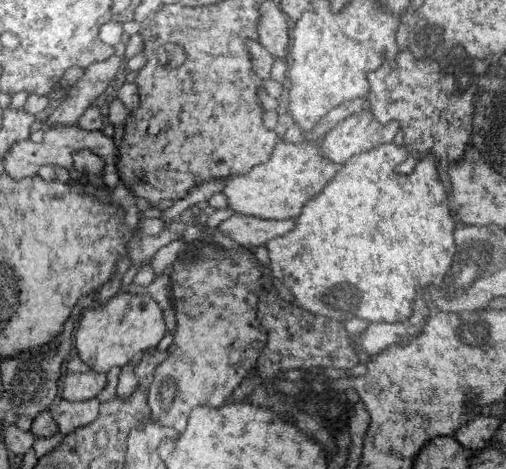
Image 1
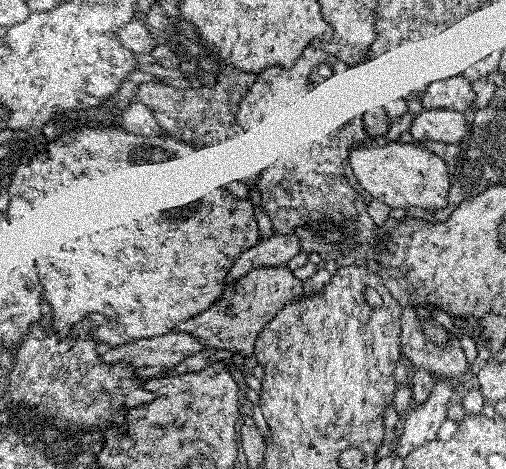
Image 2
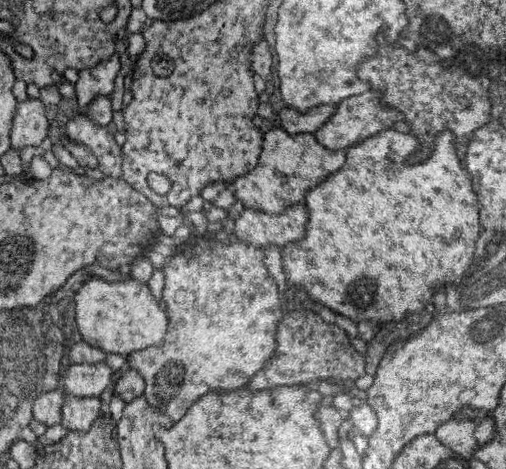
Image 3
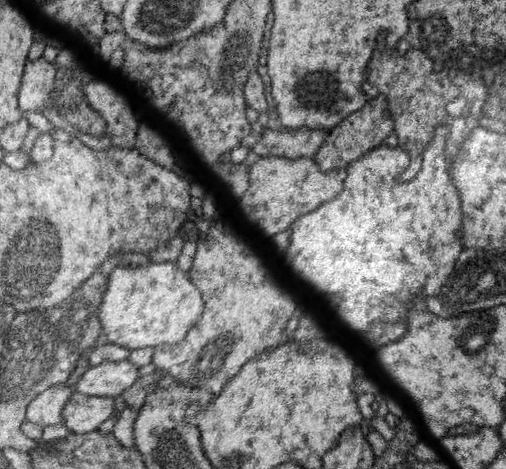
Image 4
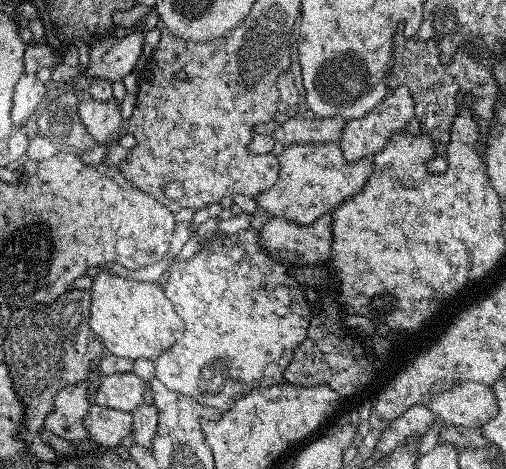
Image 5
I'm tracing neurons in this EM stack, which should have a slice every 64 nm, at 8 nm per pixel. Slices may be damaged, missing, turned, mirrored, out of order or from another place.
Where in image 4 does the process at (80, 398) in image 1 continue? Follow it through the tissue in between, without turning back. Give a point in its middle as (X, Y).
(105, 380)

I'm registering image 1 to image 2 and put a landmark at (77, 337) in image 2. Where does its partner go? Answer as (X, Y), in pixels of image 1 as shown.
(418, 144)

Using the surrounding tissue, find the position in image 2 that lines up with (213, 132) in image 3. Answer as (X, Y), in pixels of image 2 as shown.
(304, 364)

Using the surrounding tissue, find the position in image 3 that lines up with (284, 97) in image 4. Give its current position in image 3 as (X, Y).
(292, 75)

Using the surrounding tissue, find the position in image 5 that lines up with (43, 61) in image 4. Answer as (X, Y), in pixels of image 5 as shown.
(33, 85)

